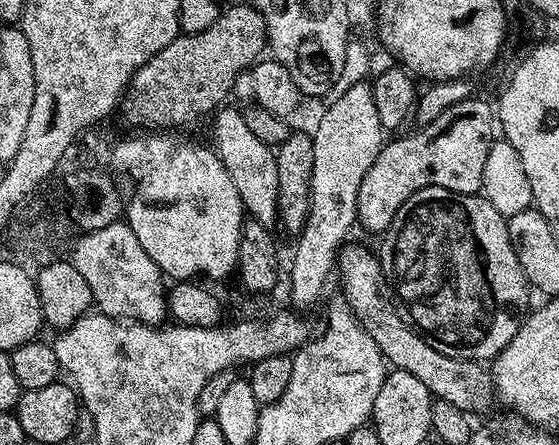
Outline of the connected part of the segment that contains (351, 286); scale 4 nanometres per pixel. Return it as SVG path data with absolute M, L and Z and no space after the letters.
M346 243L337 254L335 268L339 276L341 272L344 300L351 306L363 330L367 330L367 334L375 338L375 346L379 346L382 357L396 371L419 378L419 382L427 386L433 397L451 402L467 414L481 412L495 400L493 378L490 369L484 363L439 354L439 350L435 350L435 346L431 346L423 337L418 336L405 317L398 312L389 281L385 279L385 271L382 270L380 259L374 253L372 256L361 244Z

